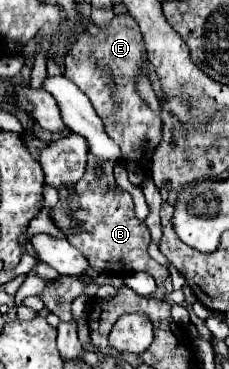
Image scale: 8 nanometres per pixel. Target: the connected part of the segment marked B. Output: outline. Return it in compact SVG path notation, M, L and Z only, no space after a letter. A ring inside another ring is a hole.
M88 153L88 169L86 169L84 177L74 185L80 207L70 209L68 207L70 191L68 189L58 189L60 203L54 207L54 211L50 215L54 215L56 227L60 231L64 231L64 233L68 233L68 219L84 223L84 231L78 237L72 237L70 243L74 243L74 247L82 251L82 255L88 259L90 267L96 273L108 273L108 275L120 275L122 277L122 275L132 273L132 271L144 271L144 273L148 273L152 277L162 277L162 283L166 283L166 279L170 277L168 269L162 267L160 263L156 263L148 255L150 231L148 231L146 223L136 217L132 195L122 191L116 185L114 177L115 165L110 161L102 160L98 163L98 157ZM96 167L102 169L100 175L96 174Z

